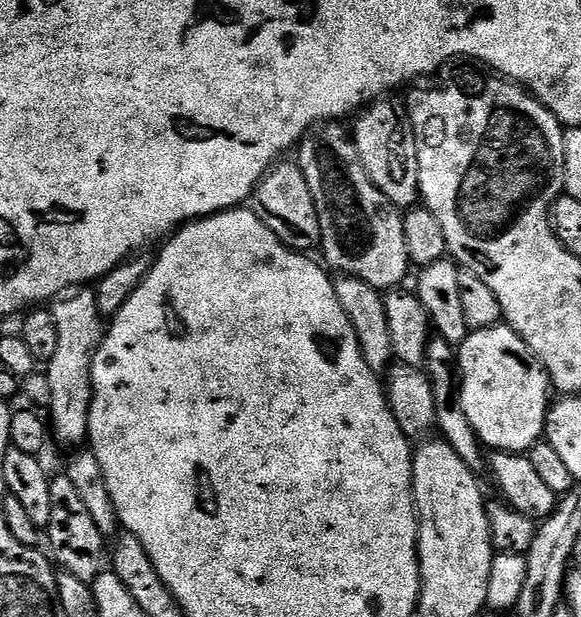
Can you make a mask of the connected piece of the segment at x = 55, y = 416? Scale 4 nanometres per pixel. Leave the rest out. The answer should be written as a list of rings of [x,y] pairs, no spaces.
[[[78,289],[59,298],[53,304],[52,310],[56,317],[56,330],[60,342],[56,344],[56,354],[44,367],[44,374],[51,390],[48,419],[52,424],[53,438],[55,435],[60,442],[67,443],[70,449],[74,449],[85,444],[88,439],[90,402],[94,396],[90,374],[98,346],[102,344],[104,317],[99,313],[96,297],[90,289]]]

